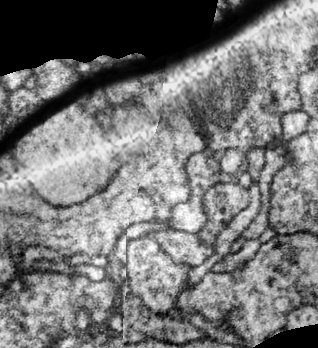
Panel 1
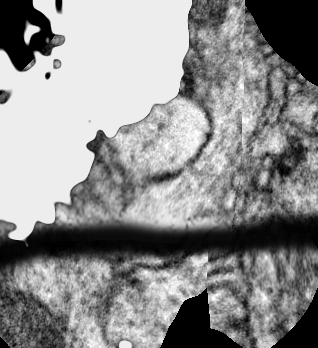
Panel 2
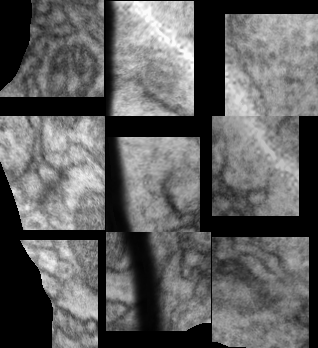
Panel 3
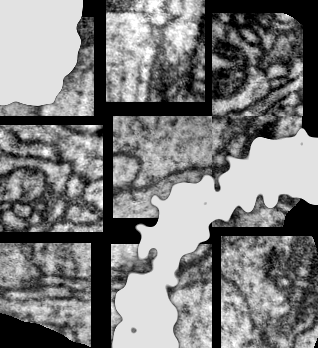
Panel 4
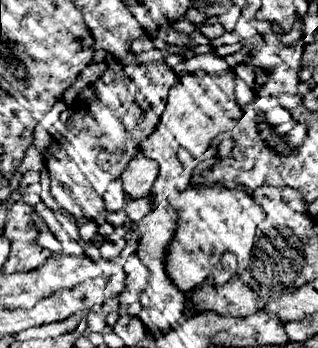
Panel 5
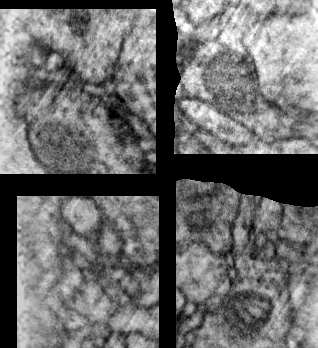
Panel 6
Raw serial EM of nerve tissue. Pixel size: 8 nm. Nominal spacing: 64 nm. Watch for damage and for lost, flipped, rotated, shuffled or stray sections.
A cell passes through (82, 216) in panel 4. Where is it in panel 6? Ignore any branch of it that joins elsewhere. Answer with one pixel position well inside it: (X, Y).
(109, 246)

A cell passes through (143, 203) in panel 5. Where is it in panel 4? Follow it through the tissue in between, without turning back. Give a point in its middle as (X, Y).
(75, 188)

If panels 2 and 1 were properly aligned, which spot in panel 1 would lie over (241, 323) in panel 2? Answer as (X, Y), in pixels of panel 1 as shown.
(220, 325)

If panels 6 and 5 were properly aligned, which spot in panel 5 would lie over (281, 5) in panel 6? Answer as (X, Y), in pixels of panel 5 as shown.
(230, 175)

